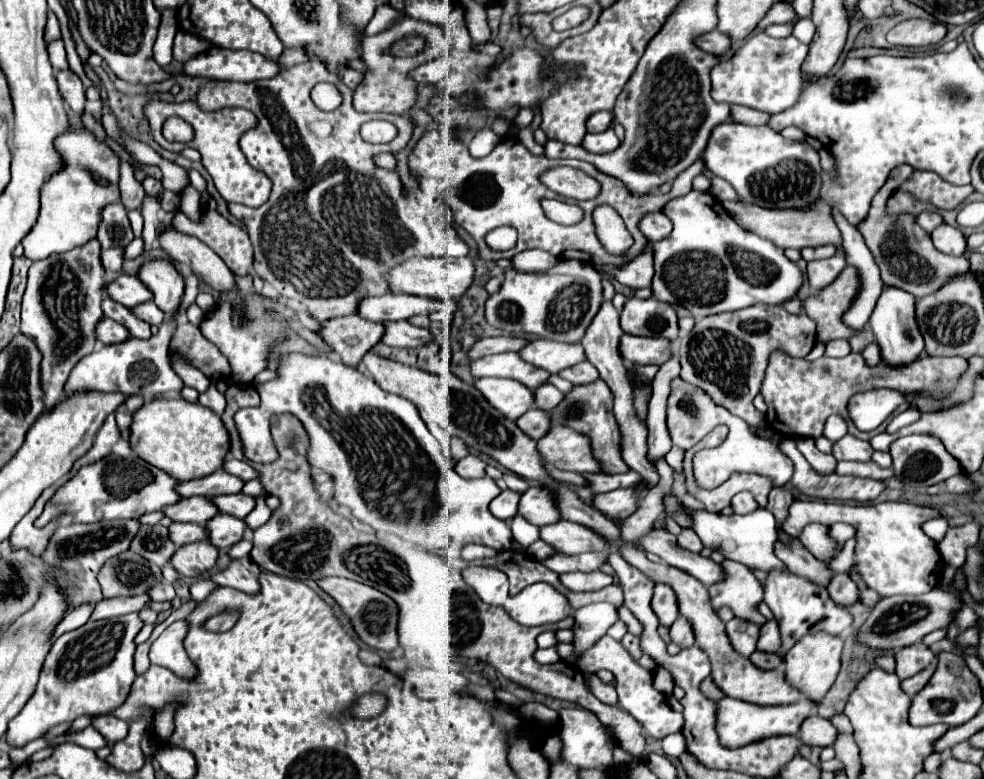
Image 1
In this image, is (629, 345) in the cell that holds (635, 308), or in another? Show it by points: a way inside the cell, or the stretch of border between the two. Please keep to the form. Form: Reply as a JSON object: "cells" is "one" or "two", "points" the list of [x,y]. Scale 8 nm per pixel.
{"cells":"two","points":[[625,333],[633,334],[634,336],[667,338],[668,340],[671,340],[673,343]]}

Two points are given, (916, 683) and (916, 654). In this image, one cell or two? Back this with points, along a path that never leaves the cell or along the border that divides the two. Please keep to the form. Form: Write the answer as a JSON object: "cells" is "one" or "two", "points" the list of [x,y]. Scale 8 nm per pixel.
{"cells":"two","points":[[901,681],[915,676],[918,672],[924,671],[924,668],[928,668],[928,666],[935,663]]}

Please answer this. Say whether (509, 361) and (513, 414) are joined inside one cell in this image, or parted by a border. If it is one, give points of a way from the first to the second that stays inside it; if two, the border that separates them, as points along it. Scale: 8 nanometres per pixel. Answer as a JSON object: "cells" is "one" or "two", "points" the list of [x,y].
{"cells":"two","points":[[475,379],[480,379],[483,377],[513,378],[519,380],[522,384],[527,385],[528,388],[531,388],[534,391]]}

